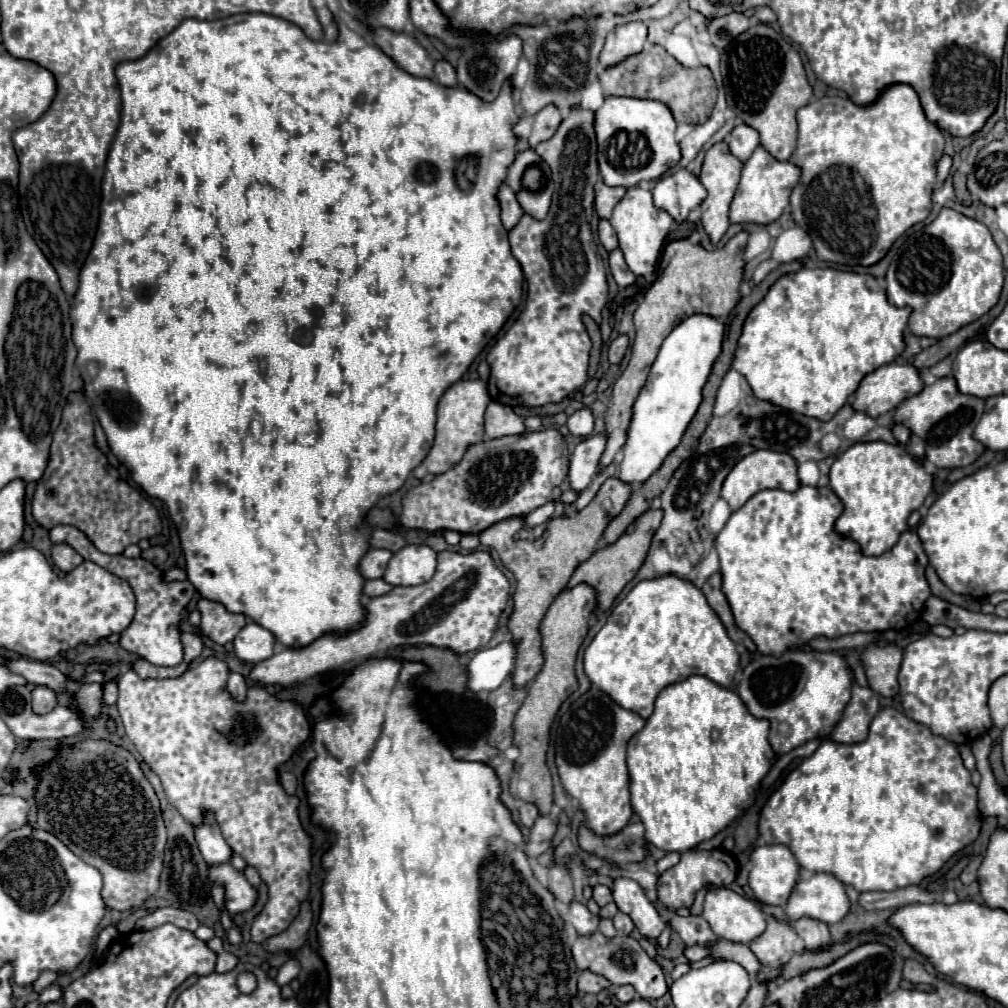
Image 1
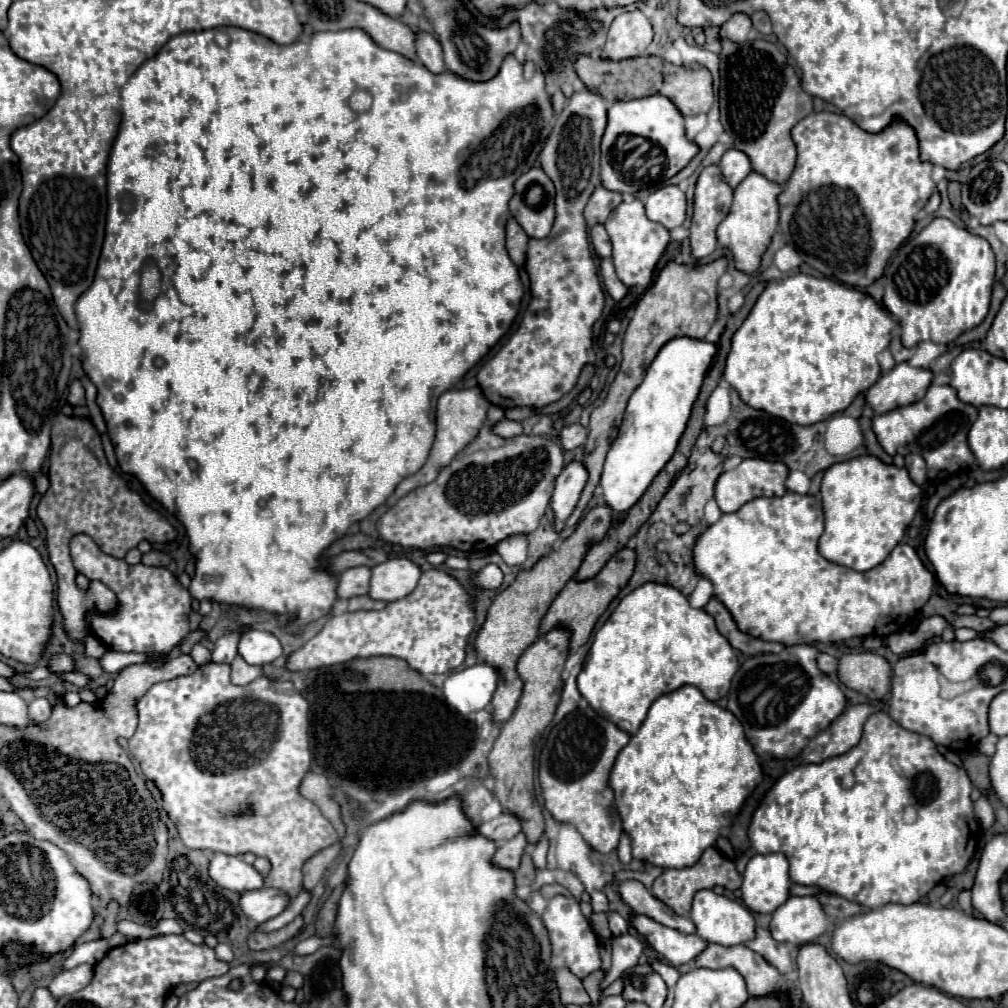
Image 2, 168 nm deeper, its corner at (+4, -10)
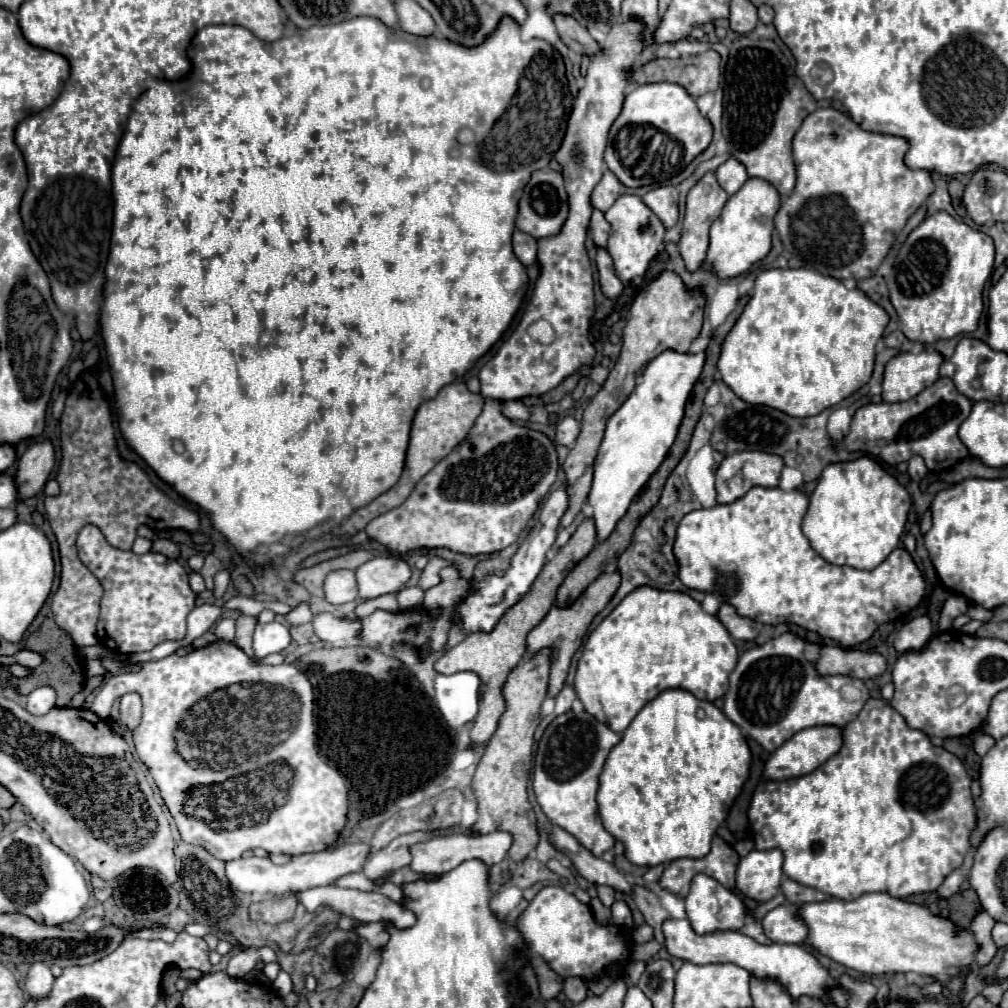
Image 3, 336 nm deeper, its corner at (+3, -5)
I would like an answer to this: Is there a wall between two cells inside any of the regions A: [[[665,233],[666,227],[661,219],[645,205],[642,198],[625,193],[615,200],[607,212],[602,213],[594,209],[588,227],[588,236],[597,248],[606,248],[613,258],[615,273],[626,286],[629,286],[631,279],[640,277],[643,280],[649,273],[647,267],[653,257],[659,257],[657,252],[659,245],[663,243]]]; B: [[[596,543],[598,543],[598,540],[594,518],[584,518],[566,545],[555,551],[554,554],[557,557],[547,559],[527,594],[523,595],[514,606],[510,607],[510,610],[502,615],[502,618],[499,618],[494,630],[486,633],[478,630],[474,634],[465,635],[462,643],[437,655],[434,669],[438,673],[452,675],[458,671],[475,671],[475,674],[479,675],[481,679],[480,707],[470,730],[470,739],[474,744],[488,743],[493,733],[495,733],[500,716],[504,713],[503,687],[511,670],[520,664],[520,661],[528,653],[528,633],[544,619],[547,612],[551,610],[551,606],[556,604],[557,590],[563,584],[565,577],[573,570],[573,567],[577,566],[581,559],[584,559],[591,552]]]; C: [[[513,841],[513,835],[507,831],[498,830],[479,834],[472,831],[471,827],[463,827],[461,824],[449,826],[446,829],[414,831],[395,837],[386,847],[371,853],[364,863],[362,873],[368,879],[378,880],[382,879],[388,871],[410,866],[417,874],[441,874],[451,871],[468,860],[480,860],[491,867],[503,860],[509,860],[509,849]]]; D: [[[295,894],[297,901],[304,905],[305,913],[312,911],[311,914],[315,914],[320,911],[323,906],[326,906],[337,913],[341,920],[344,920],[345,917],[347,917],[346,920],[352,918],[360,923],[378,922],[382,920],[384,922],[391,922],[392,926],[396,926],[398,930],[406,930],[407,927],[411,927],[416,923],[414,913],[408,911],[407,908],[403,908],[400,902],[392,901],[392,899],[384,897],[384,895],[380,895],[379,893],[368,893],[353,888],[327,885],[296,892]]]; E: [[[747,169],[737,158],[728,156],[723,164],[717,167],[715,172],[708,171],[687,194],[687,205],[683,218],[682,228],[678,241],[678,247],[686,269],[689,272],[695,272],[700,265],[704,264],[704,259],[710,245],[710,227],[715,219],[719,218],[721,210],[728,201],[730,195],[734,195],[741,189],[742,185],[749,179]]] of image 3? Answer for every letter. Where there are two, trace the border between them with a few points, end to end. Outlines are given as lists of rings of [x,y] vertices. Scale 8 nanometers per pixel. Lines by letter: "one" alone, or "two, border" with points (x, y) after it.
A: two, border (604, 213), (603, 215), (610, 226), (606, 248)
B: one
C: two, border (480, 834), (454, 833), (419, 842), (410, 849), (410, 865)
D: one
E: two, border (715, 172), (716, 181), (729, 196)

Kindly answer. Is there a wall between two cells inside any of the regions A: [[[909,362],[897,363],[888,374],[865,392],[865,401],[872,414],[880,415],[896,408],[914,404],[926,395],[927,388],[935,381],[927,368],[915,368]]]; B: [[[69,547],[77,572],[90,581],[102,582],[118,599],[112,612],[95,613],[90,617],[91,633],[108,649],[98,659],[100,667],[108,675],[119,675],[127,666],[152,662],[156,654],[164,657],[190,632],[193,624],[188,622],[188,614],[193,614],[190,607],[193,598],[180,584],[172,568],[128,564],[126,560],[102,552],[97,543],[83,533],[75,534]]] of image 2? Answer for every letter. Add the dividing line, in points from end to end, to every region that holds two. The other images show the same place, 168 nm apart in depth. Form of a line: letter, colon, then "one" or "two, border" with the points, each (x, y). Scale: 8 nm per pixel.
A: one
B: two, border (108, 649), (124, 652), (148, 652), (152, 657)

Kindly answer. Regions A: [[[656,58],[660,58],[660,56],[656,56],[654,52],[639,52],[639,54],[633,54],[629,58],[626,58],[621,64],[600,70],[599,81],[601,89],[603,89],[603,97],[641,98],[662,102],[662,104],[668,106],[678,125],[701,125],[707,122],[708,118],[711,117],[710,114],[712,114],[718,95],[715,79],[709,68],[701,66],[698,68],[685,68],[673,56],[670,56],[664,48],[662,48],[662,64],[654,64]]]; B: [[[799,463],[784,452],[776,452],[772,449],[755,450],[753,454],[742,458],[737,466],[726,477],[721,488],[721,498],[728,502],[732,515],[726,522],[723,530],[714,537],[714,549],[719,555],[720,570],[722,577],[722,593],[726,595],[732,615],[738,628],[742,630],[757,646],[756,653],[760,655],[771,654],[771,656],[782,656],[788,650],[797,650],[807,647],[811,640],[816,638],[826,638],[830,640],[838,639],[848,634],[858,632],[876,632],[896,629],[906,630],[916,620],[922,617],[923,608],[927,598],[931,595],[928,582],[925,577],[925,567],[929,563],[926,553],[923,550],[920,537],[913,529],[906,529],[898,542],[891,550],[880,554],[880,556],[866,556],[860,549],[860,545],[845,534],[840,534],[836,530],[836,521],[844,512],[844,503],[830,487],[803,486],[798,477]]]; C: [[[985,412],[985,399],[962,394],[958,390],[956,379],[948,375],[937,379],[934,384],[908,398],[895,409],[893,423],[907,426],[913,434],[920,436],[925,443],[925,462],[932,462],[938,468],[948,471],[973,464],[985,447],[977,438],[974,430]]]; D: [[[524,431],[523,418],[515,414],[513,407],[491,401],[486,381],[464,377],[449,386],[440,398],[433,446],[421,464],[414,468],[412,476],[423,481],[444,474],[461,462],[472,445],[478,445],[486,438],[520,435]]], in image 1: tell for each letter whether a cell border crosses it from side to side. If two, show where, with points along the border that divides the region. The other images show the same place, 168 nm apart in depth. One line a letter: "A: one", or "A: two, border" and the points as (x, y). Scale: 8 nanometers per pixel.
A: one
B: two, border (801, 485), (793, 491), (778, 488), (761, 489), (733, 511)
C: one
D: two, border (491, 401), (485, 407), (483, 416), (484, 435), (486, 437)

